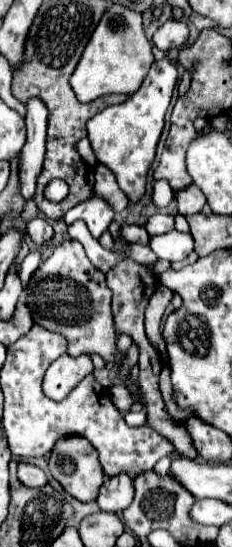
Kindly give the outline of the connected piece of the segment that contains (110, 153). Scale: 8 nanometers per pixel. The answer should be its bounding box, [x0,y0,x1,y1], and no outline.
[87,58,179,204]

